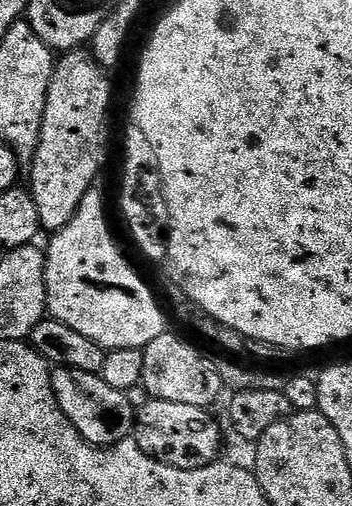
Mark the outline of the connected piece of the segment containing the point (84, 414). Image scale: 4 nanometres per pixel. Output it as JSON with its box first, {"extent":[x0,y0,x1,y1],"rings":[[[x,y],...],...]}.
{"extent":[51,369,134,447],"rings":[[[77,369],[51,370],[52,390],[66,419],[80,432],[80,436],[93,447],[111,447],[127,441],[134,433],[134,409],[125,394],[111,389],[103,376],[83,373]]]}

